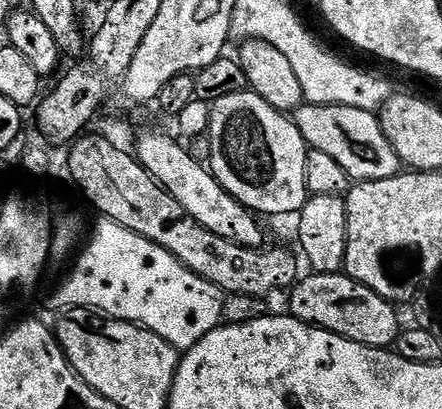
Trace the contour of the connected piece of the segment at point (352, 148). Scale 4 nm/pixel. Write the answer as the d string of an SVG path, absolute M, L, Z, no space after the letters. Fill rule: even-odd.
M301 104L294 112L294 121L296 127L304 126L302 130L308 130L308 137L304 141L312 138L308 144L312 150L322 151L326 156L338 160L338 164L342 164L346 168L352 168L352 165L359 160L360 154L368 162L376 161L376 163L368 166L362 162L358 168L362 172L367 170L369 179L380 181L386 178L394 178L401 173L402 163L386 139L378 138L378 130L372 128L374 126L374 122L372 122L373 114L374 112L348 106Z

